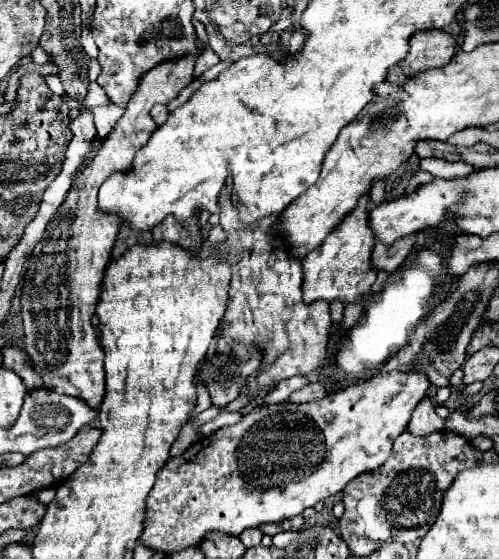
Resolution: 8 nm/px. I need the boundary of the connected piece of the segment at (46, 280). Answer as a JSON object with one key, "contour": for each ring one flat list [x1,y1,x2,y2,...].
{"contour":[[188,53,182,57,170,59,166,63,160,63,144,73,138,89,134,91,134,95,130,97,130,101,126,105,126,113,116,123,114,131,104,139,98,155,88,163,88,167,82,173,76,175,64,203,58,207,58,211,50,219,44,237,38,241,38,245,34,247,30,261,28,261,28,271,26,271,24,283,22,283,22,319,24,319,24,333,26,333,24,349,30,355,36,371,42,375,46,389,84,399,86,405,90,405,94,409,98,409,102,405,106,381,104,381,104,351,98,343,90,317,96,311,96,301,100,295,100,283,104,277,104,269,110,263,112,247,114,247,114,241,116,241,116,235,118,235,118,229,122,223,122,219,116,213,98,211,98,189,100,189,102,181,108,179,108,175,130,171,136,151,140,151,140,147,148,143,150,135,156,129,150,109,156,103,172,101,174,97,178,97,178,93,186,85,190,85,190,81,194,79,196,59,198,59,198,55]]}

